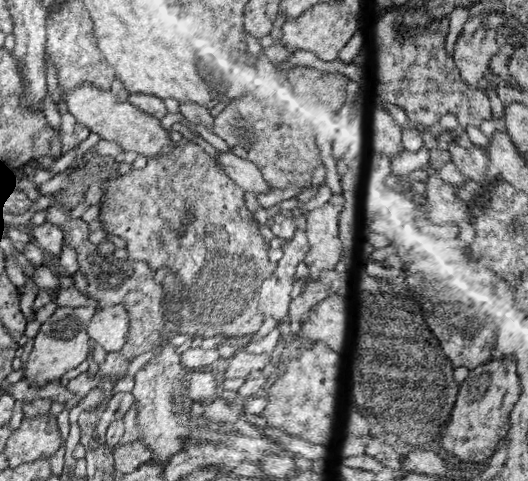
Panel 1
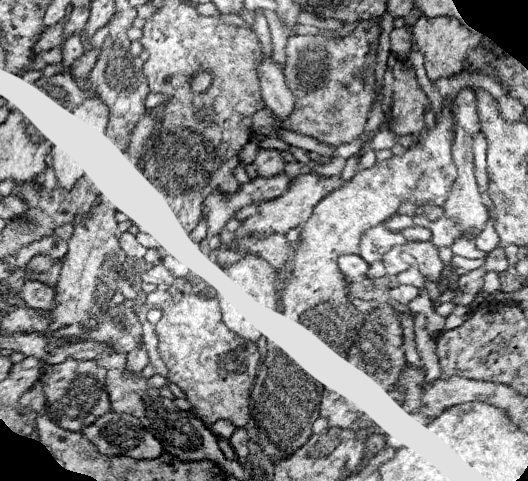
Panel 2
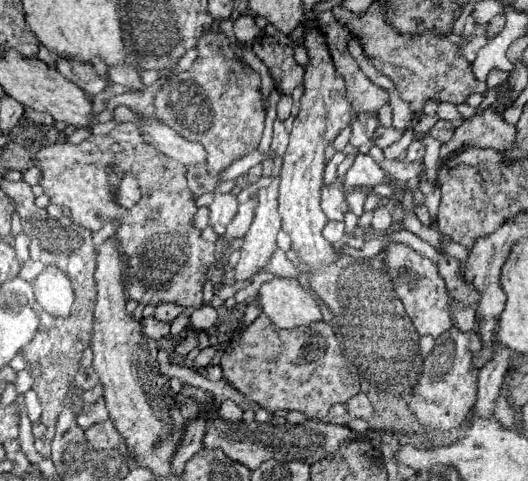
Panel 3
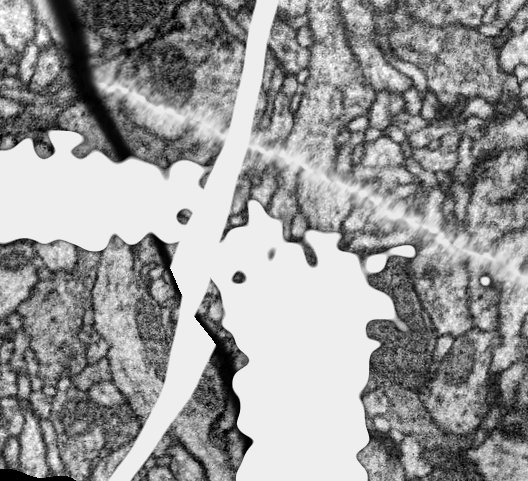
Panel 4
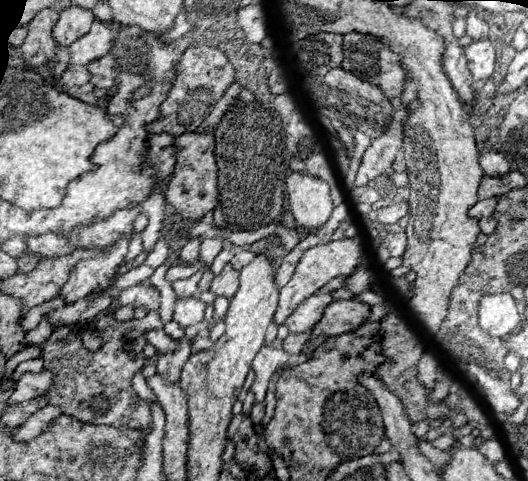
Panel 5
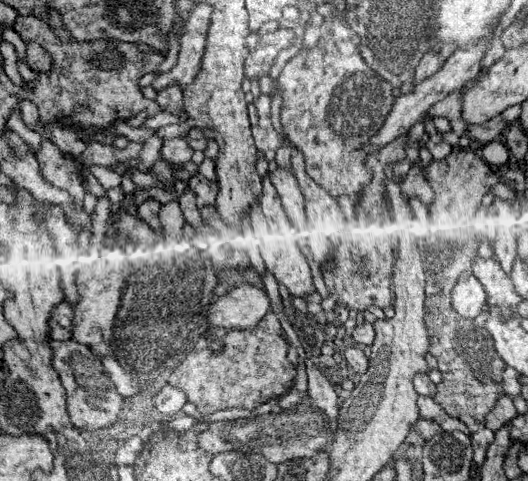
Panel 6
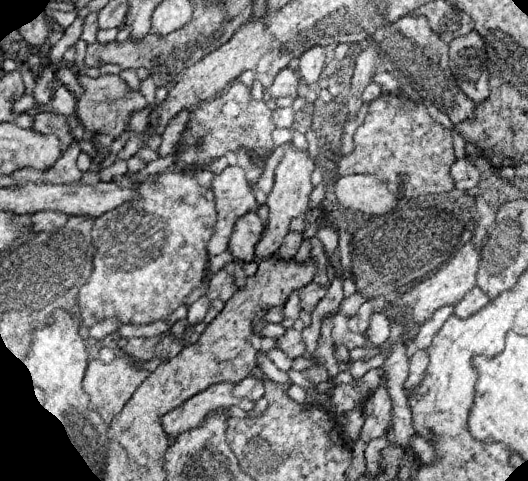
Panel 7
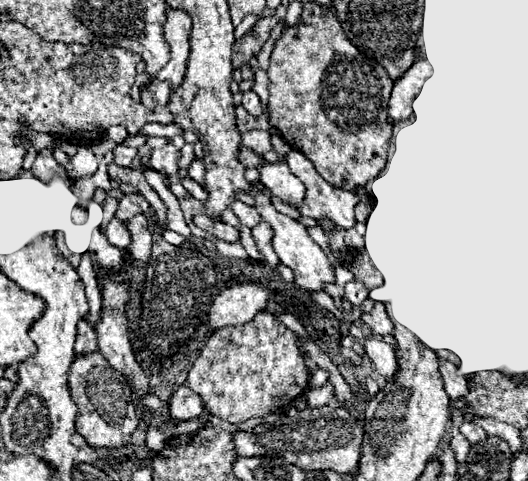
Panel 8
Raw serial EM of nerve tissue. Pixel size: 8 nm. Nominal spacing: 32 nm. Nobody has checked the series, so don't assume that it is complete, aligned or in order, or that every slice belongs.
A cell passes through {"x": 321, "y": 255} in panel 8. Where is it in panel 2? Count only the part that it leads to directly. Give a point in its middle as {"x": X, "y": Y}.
{"x": 281, "y": 216}

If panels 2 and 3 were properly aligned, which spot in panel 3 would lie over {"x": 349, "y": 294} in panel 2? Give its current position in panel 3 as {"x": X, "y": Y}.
{"x": 352, "y": 253}

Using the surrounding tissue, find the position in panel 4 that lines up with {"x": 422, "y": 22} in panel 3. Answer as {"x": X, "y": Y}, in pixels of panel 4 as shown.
{"x": 450, "y": 10}

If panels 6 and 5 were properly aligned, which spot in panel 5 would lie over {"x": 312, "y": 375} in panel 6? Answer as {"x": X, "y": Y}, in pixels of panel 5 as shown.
{"x": 363, "y": 173}

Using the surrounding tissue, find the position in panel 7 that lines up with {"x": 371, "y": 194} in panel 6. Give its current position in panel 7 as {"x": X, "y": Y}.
{"x": 180, "y": 166}

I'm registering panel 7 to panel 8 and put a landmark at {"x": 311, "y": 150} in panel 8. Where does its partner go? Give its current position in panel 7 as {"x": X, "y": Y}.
{"x": 202, "y": 239}

